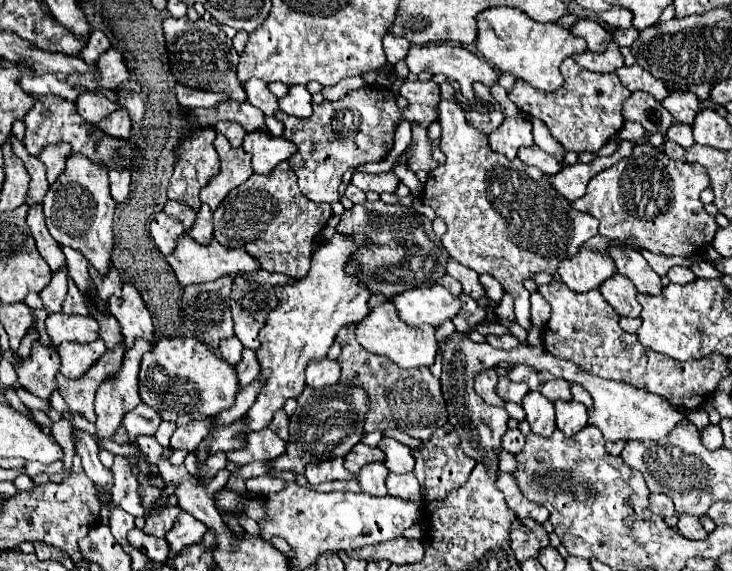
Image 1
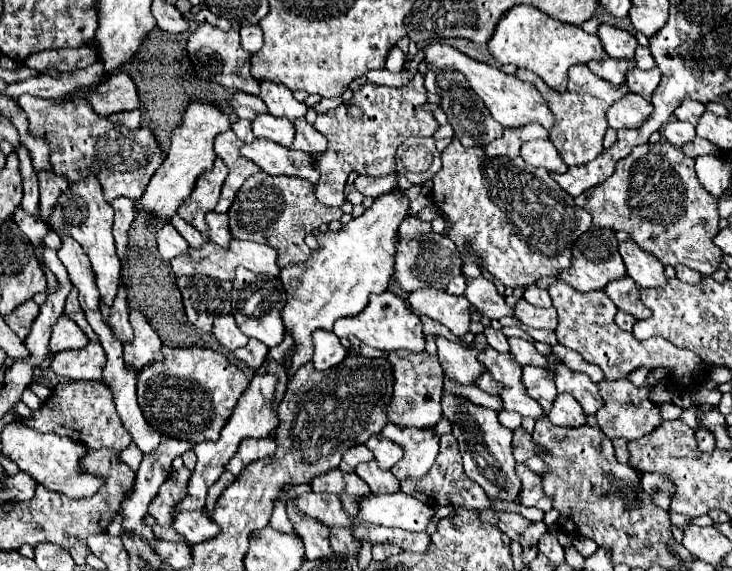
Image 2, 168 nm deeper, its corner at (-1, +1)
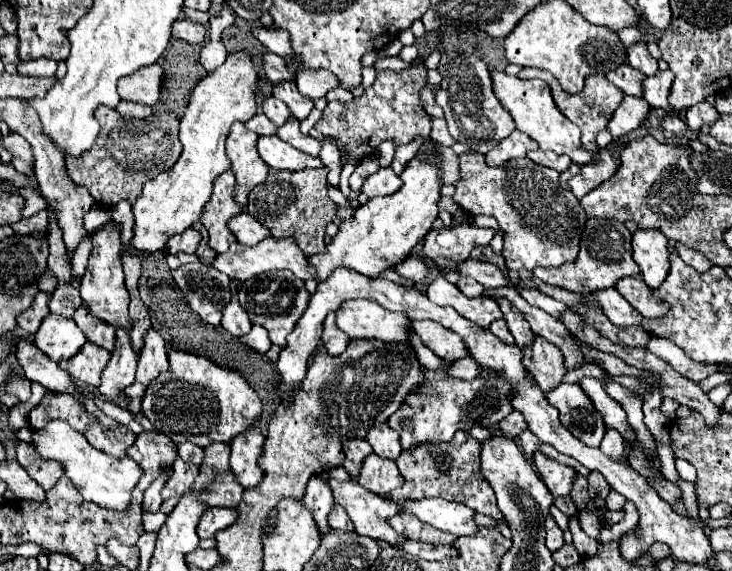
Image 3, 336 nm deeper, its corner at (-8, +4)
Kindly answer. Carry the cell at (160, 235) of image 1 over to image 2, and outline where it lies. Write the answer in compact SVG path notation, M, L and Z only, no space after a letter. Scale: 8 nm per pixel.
M163 226L159 232L157 232L157 246L159 246L159 252L165 260L171 260L175 258L177 254L183 254L189 250L187 242L183 242L183 236L171 226Z

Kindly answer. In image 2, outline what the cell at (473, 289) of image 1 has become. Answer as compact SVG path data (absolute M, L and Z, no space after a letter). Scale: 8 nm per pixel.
M483 276L475 278L475 280L469 280L467 284L467 290L465 290L465 298L477 308L477 312L481 316L487 316L487 318L503 318L503 316L515 316L513 314L513 308L505 302L505 296L501 296L497 292L497 288L485 280Z

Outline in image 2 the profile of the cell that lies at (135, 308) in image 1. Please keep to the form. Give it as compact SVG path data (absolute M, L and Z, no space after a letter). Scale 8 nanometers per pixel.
M131 310L129 322L133 326L135 338L133 338L133 342L123 346L123 352L125 352L127 366L135 372L141 372L147 364L159 362L163 358L161 340L155 334L155 330L149 326L149 322L145 322L145 316L139 314L137 310Z

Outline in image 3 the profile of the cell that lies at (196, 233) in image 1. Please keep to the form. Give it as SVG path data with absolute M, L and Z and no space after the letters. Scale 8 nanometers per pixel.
M238 213L234 219L230 219L230 223L226 223L228 229L234 233L236 241L242 245L256 245L260 243L264 237L268 237L268 229L262 227L256 219L252 219L248 213Z

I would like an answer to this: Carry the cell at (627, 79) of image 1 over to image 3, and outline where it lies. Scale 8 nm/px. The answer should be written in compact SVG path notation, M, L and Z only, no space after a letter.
M666 69L666 71L658 71L658 75L646 77L642 81L644 87L644 99L652 105L652 107L662 107L662 109L670 109L668 105L668 93L670 93L670 85L674 81L674 75Z

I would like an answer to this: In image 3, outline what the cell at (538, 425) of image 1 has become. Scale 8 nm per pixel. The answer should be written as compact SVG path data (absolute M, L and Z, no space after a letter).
M536 337L534 345L524 351L522 363L544 393L552 391L552 387L558 387L568 371L562 367L562 351L542 337Z

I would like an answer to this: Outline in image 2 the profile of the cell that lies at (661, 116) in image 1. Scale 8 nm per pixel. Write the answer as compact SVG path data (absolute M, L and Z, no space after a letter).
M629 92L625 98L617 100L607 110L607 122L613 130L641 126L651 116L651 110L653 110L651 102L647 102L645 98L639 98L639 94Z

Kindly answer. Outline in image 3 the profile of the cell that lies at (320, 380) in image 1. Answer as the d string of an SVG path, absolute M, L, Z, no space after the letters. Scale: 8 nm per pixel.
M330 313L324 319L322 343L324 343L326 351L328 351L328 355L342 355L342 351L346 351L346 347L350 343L346 333L340 331L340 327L336 325L336 313Z

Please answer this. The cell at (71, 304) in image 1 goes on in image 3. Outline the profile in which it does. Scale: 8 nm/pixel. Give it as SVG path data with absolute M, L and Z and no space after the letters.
M82 303L76 309L74 321L82 329L82 333L88 337L88 341L92 341L108 351L114 349L114 327L110 327L108 323L102 323L100 319L94 319L94 315L90 315L90 309L86 307L86 303Z

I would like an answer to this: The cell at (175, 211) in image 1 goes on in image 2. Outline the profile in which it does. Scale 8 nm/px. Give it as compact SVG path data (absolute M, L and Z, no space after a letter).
M181 216L179 218L175 218L175 222L171 222L175 228L177 228L177 232L189 242L189 246L191 248L201 248L203 244L205 244L205 238L191 226L191 224L187 224Z

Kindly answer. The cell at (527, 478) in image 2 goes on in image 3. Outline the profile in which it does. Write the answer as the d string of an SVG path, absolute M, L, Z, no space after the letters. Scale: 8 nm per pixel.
M534 453L534 467L540 475L540 479L544 481L544 485L548 487L548 491L552 493L552 497L566 497L572 489L572 479L576 475L576 471L572 467L566 467L558 461L548 459L542 453Z

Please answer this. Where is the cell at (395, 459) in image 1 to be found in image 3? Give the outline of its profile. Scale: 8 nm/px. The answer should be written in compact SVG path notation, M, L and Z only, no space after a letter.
M380 423L380 425L372 427L368 437L366 437L366 441L372 445L372 449L374 449L374 453L378 457L396 461L398 455L402 453L402 447L400 447L400 441L398 441L398 433L388 423Z

